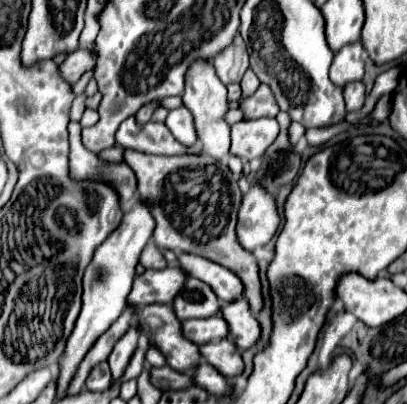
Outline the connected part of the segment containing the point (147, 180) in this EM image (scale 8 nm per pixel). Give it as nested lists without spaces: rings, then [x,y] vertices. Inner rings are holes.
[[[126,149],[124,159],[138,177],[138,195],[150,205],[156,219],[154,241],[158,249],[194,253],[232,269],[246,285],[244,297],[250,303],[252,315],[258,315],[264,307],[260,269],[256,257],[238,243],[236,213],[240,189],[226,161],[220,163],[210,155],[146,155],[132,149]]]

